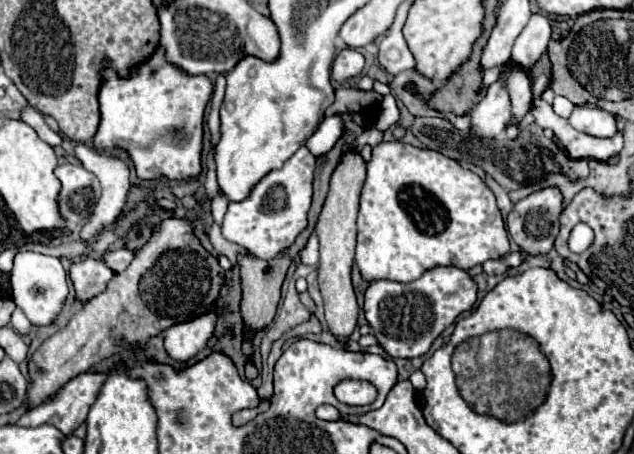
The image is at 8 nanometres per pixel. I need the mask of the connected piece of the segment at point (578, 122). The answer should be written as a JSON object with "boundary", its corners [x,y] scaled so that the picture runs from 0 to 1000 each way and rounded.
{"boundary":[[[931,231],[905,236],[896,267],[905,284],[927,293],[927,297],[937,297],[937,302],[965,302],[975,289],[968,253],[956,249],[953,240],[931,236]]]}

